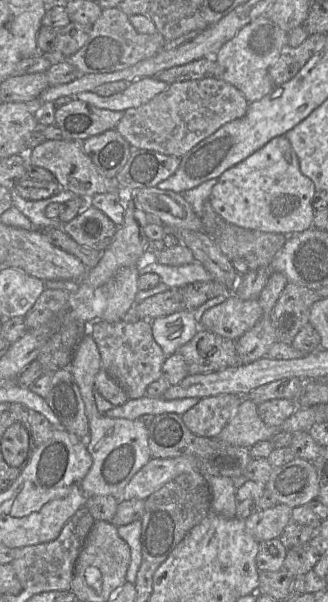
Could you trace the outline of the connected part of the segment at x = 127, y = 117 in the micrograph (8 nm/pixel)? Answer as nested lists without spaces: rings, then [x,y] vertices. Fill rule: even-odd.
[[[217,77],[179,81],[169,84],[165,91],[146,104],[127,109],[115,129],[127,140],[132,149],[153,150],[164,155],[182,158],[224,124],[243,117],[248,106],[248,100],[235,86]]]

